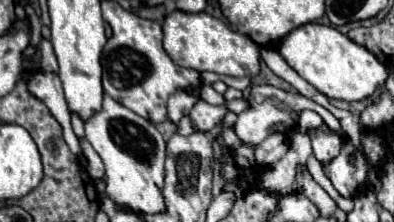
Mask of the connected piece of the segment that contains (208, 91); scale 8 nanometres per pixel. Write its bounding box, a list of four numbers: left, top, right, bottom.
[200,84,226,106]

